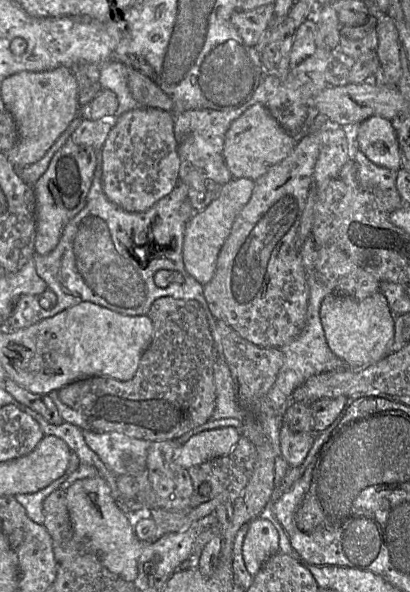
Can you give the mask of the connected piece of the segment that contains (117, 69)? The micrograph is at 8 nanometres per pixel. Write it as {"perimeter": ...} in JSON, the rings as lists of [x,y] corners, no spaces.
{"perimeter":[[[108,61],[99,66],[100,87],[114,92],[118,100],[118,107],[112,121],[130,110],[141,107],[129,90],[128,71],[129,67],[118,61]]]}

